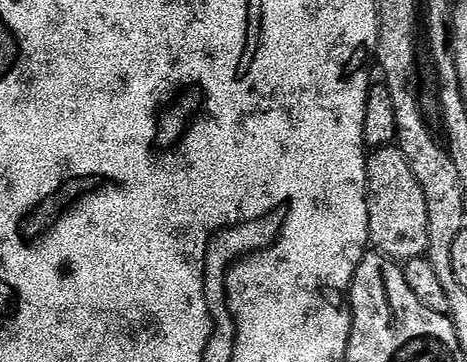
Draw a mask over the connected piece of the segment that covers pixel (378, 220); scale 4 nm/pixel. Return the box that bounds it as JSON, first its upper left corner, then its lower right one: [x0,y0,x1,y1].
[368,146,427,261]

